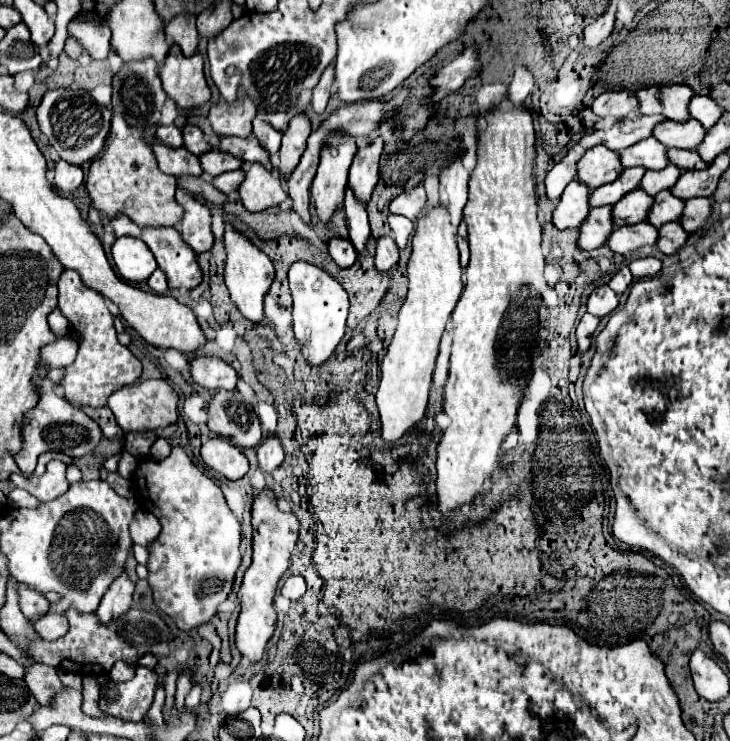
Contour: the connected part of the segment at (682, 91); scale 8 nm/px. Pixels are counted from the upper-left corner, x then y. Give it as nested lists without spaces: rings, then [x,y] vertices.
[[[668,85],[668,87],[654,87],[652,91],[638,91],[638,101],[640,101],[640,109],[642,113],[648,113],[648,109],[644,109],[644,99],[642,99],[642,93],[654,93],[656,101],[660,103],[660,113],[666,117],[666,119],[672,119],[672,121],[688,121],[690,115],[688,115],[688,101],[692,99],[692,89],[686,87],[686,85]]]

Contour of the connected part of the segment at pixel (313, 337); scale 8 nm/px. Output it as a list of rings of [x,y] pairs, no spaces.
[[[296,261],[290,267],[288,277],[294,297],[294,335],[302,343],[304,359],[310,365],[322,365],[324,361],[328,361],[328,357],[334,353],[336,345],[344,337],[350,307],[348,293],[324,269],[306,261]]]

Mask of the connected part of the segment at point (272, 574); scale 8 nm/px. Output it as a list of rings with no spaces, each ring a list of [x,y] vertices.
[[[262,489],[252,495],[252,525],[254,525],[254,557],[250,569],[244,573],[242,587],[238,591],[242,611],[236,625],[236,647],[250,661],[262,659],[266,651],[266,643],[276,627],[276,611],[272,607],[272,599],[278,587],[278,581],[286,573],[290,565],[292,549],[298,541],[300,521],[294,513],[284,513],[278,507],[278,495],[270,489]]]

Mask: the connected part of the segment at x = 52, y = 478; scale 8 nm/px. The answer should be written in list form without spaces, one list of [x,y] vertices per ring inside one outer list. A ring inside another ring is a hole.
[[[50,461],[46,467],[46,473],[42,477],[24,477],[24,475],[12,475],[10,481],[34,495],[40,503],[54,501],[62,493],[68,491],[68,481],[66,481],[66,465],[62,461]]]

